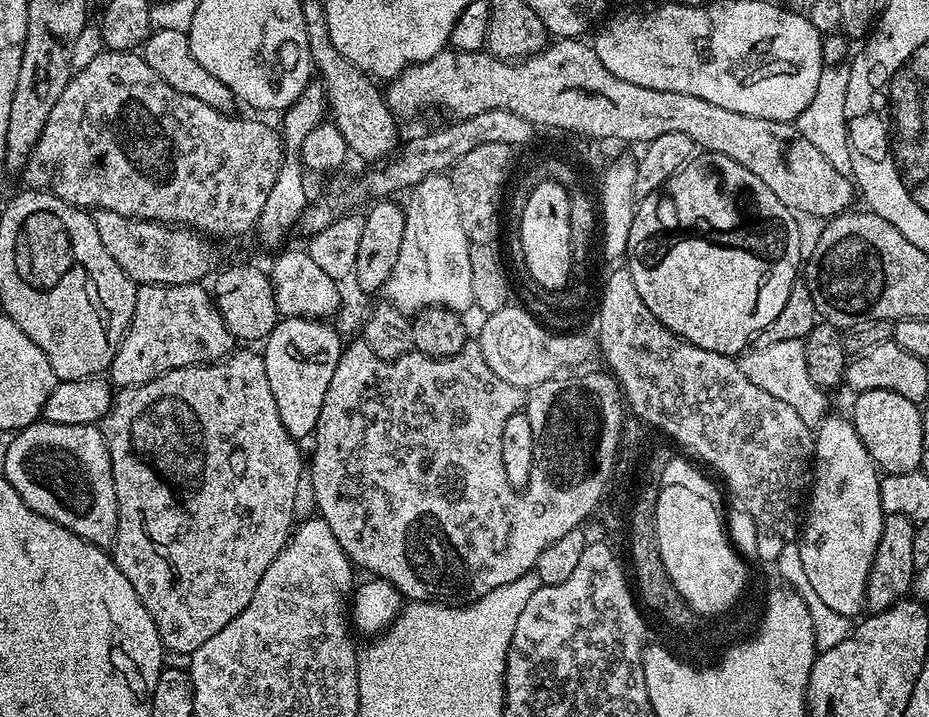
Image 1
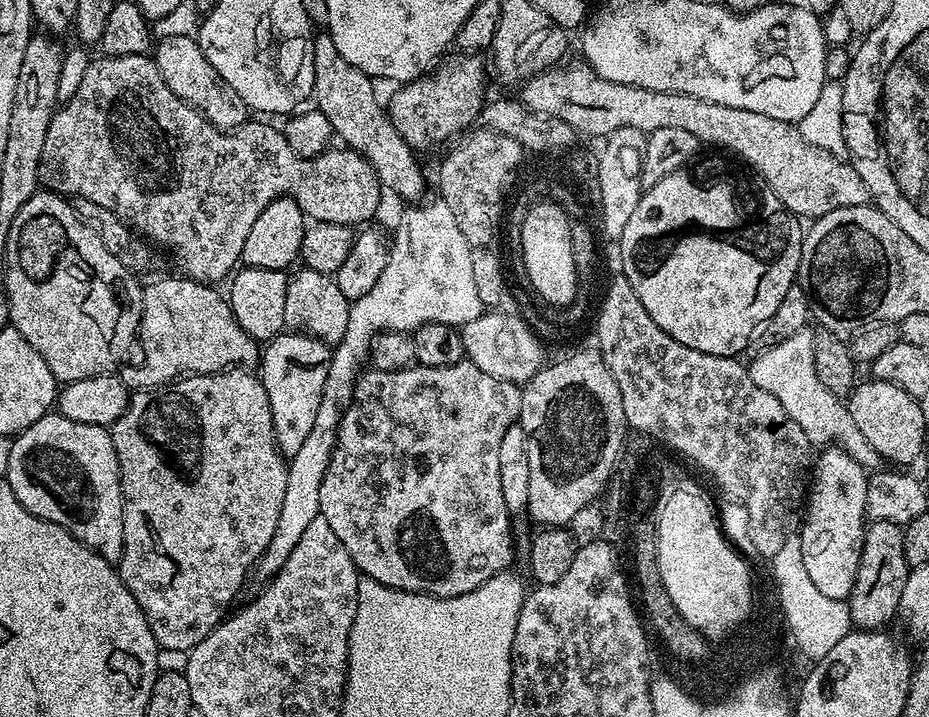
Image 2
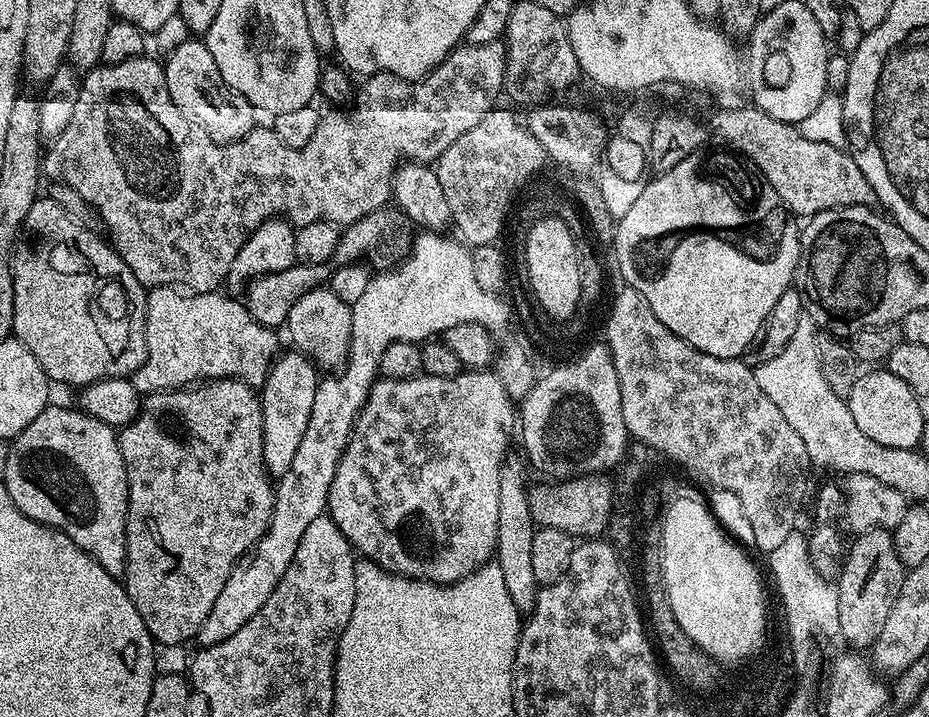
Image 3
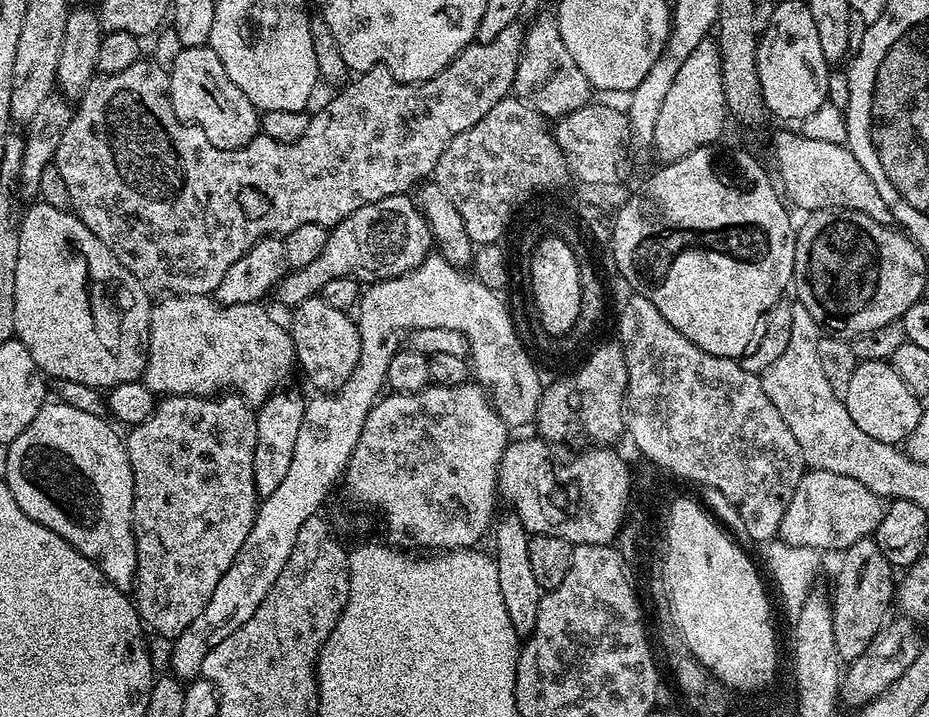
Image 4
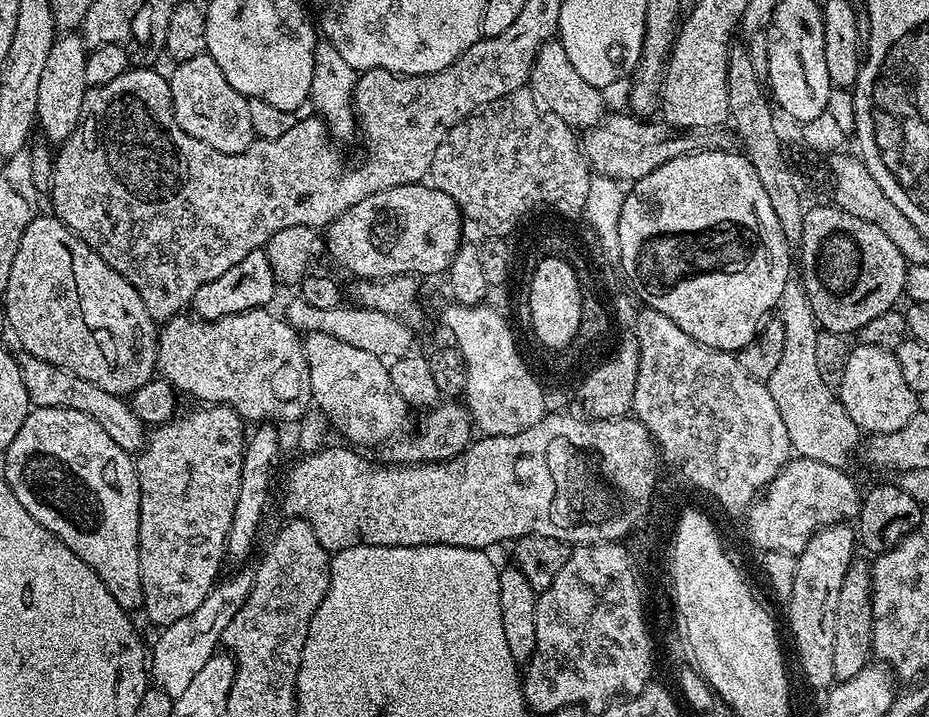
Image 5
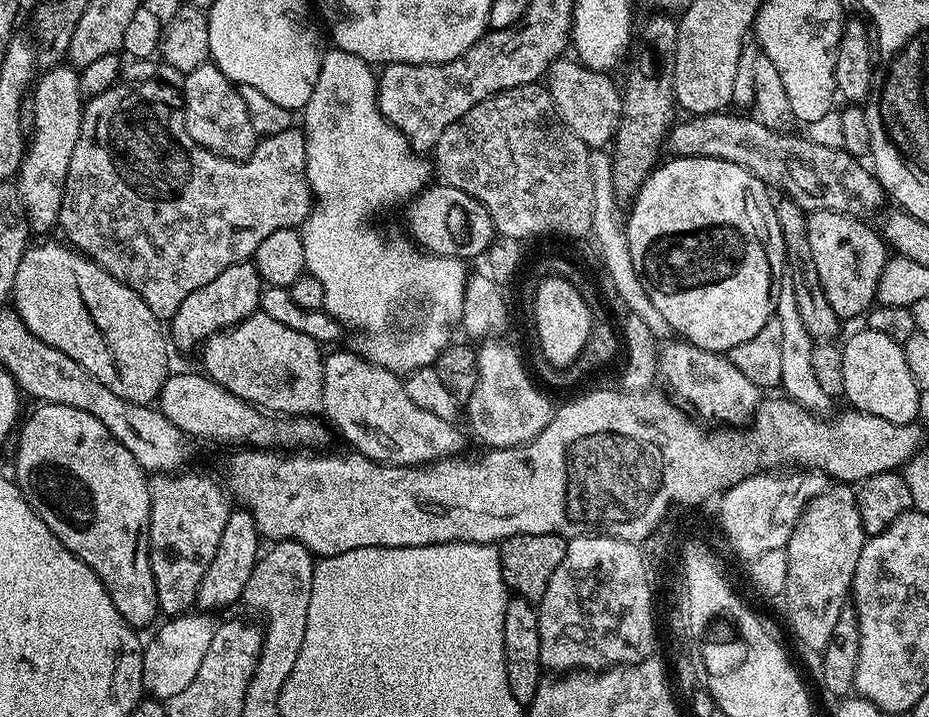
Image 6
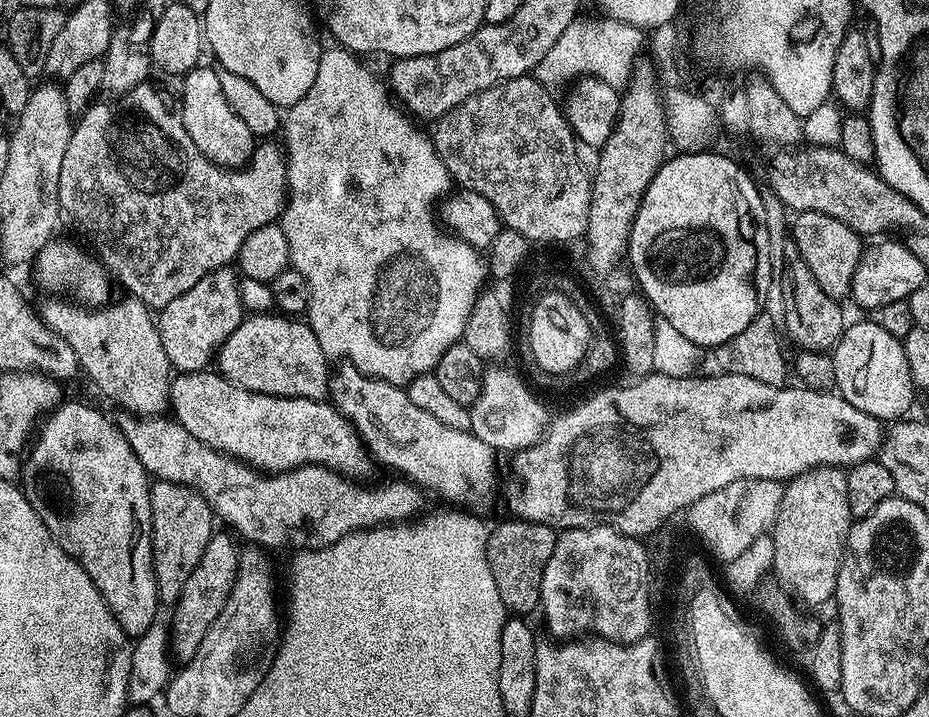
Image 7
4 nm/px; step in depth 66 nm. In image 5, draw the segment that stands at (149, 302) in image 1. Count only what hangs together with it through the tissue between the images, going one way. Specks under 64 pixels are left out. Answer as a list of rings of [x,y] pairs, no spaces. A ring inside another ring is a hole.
[[[268,308],[246,310],[217,320],[202,320],[192,314],[173,316],[163,321],[158,339],[159,375],[177,389],[189,388],[205,405],[222,404],[233,408],[245,422],[300,422],[313,407],[310,366],[306,362],[301,333],[293,329],[283,315],[275,316]]]

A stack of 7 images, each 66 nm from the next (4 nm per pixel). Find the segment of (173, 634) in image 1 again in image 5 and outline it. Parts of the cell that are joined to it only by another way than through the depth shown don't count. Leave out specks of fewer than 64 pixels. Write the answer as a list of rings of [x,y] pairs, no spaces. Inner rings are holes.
[[[222,404],[201,407],[201,412],[192,412],[189,416],[173,415],[172,419],[159,425],[156,437],[149,439],[135,457],[136,473],[138,474],[138,486],[140,487],[140,521],[138,522],[138,562],[142,574],[142,590],[144,603],[142,612],[145,612],[154,623],[160,624],[161,629],[169,628],[178,618],[186,618],[186,614],[194,614],[198,606],[212,593],[221,579],[220,567],[226,564],[228,551],[228,535],[234,522],[234,508],[238,506],[238,494],[242,490],[242,458],[244,457],[245,441],[239,440],[246,432],[245,421],[240,419],[239,414],[233,408]]]

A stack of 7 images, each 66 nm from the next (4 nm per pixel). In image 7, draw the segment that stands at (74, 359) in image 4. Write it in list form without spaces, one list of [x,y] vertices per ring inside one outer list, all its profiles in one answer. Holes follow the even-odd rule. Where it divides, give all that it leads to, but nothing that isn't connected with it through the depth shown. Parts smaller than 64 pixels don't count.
[[[135,298],[127,299],[121,304],[109,303],[103,310],[84,311],[88,313],[76,312],[70,304],[60,304],[46,317],[46,324],[57,337],[62,338],[63,343],[71,346],[82,372],[100,387],[102,395],[109,396],[118,407],[124,408],[120,410],[137,418],[159,416],[170,408],[170,381],[174,370],[162,350],[160,332],[148,305]]]

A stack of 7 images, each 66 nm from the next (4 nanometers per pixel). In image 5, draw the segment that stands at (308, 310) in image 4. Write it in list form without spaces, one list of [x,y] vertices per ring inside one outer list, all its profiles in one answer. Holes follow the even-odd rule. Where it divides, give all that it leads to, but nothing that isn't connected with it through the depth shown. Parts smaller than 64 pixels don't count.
[[[309,332],[303,337],[306,362],[310,366],[310,384],[312,386],[312,399],[315,407],[333,424],[338,431],[344,433],[345,441],[353,445],[384,444],[387,440],[395,441],[400,431],[408,424],[410,405],[398,394],[394,382],[390,380],[389,365],[383,359],[371,352],[350,346],[349,342],[339,341],[330,334]]]

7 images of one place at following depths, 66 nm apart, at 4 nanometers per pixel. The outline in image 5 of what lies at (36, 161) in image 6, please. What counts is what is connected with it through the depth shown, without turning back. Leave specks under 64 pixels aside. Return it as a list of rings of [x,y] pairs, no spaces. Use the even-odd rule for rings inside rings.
[[[60,34],[55,37],[49,57],[46,58],[46,66],[42,71],[38,87],[36,122],[39,131],[44,131],[45,138],[53,140],[53,145],[63,144],[72,135],[80,121],[82,102],[89,90],[86,82],[86,58],[88,54],[89,49],[85,45],[83,35]]]

